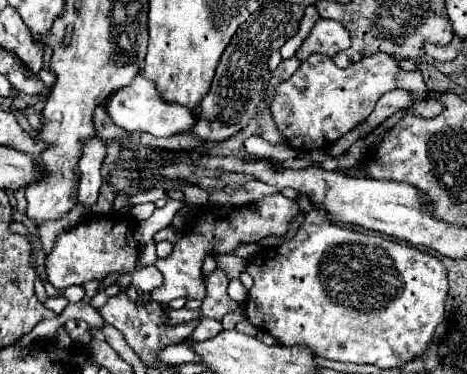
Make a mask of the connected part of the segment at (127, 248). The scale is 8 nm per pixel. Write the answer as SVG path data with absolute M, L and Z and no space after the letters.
M99 219L99 221L83 221L77 227L63 231L57 235L57 241L47 255L45 267L49 283L57 289L67 289L71 285L83 285L93 279L103 279L109 273L131 273L133 271L133 285L141 293L151 293L153 289L161 287L163 275L157 267L137 267L139 257L139 243L133 239L131 247L131 227L123 219L115 221L111 219Z

